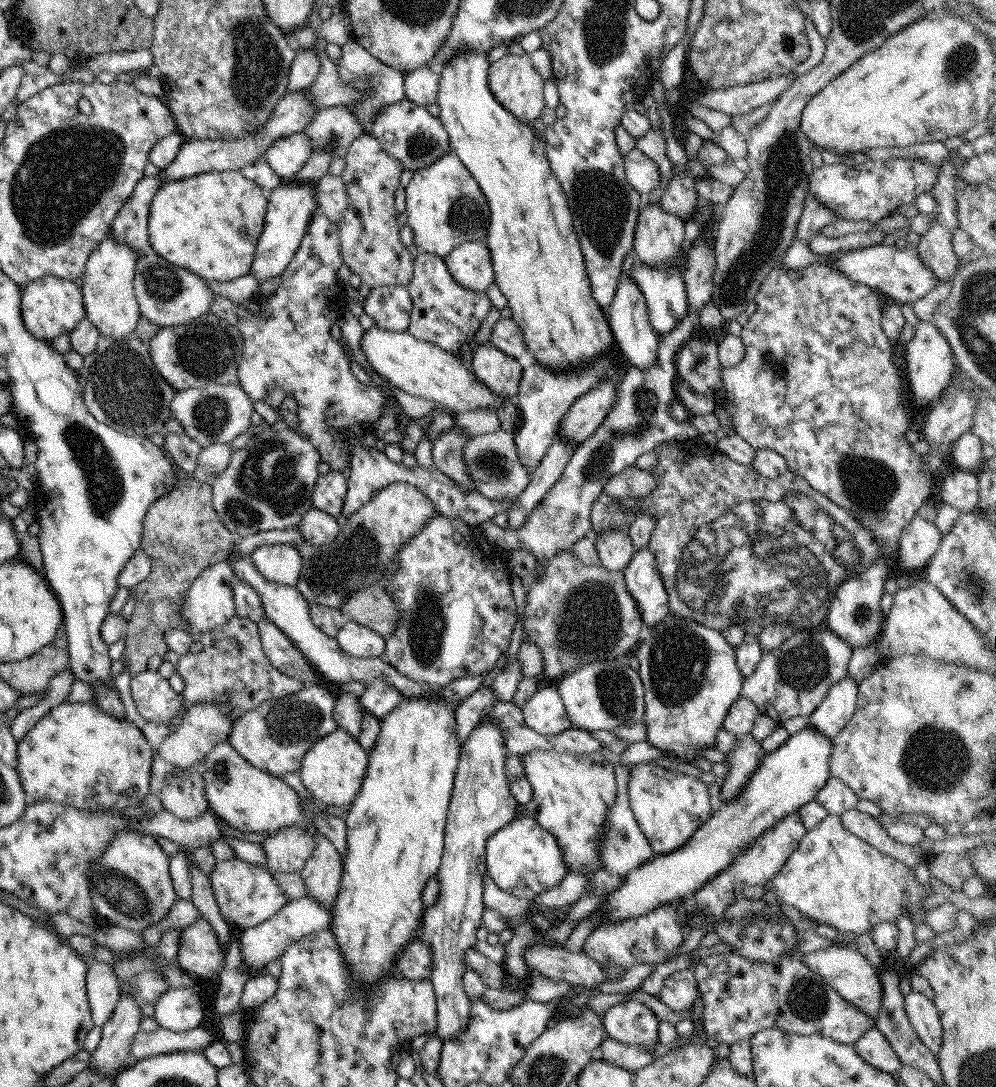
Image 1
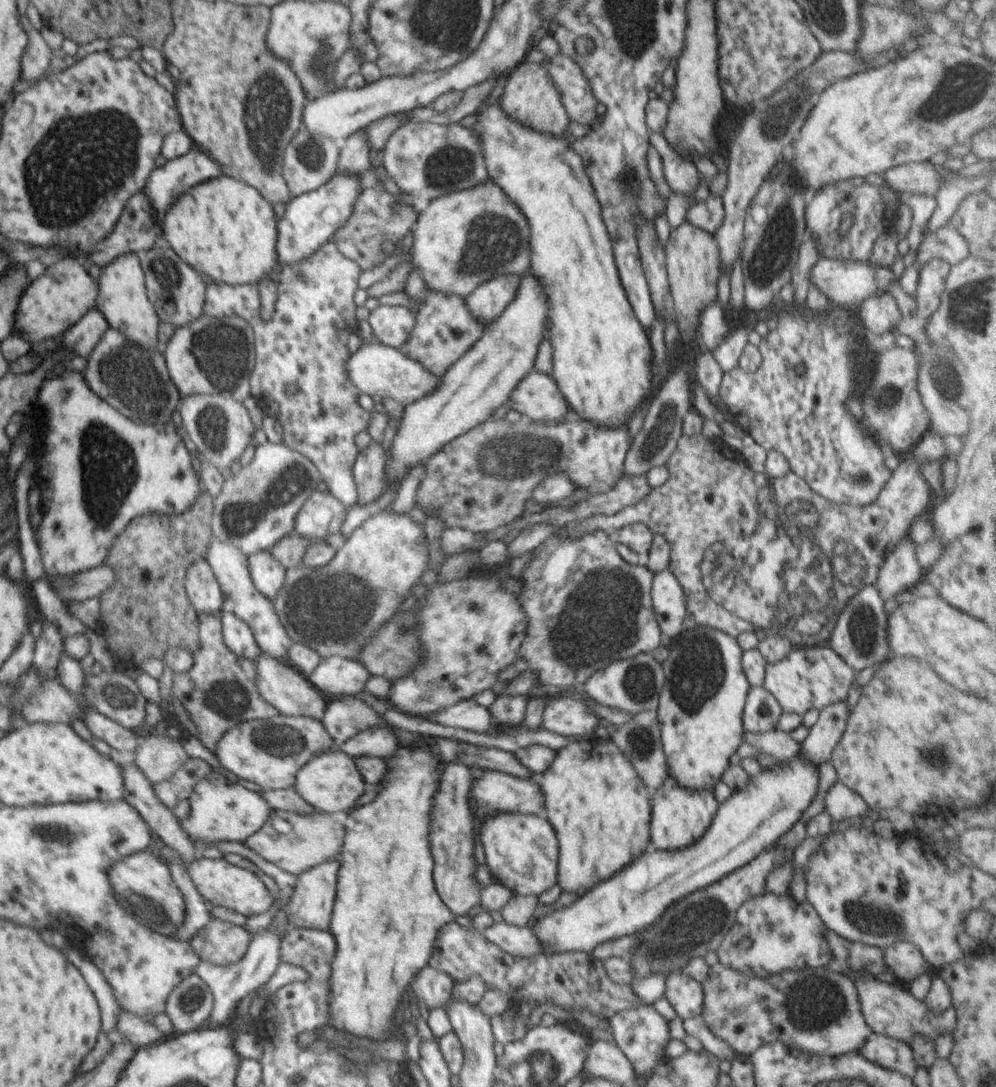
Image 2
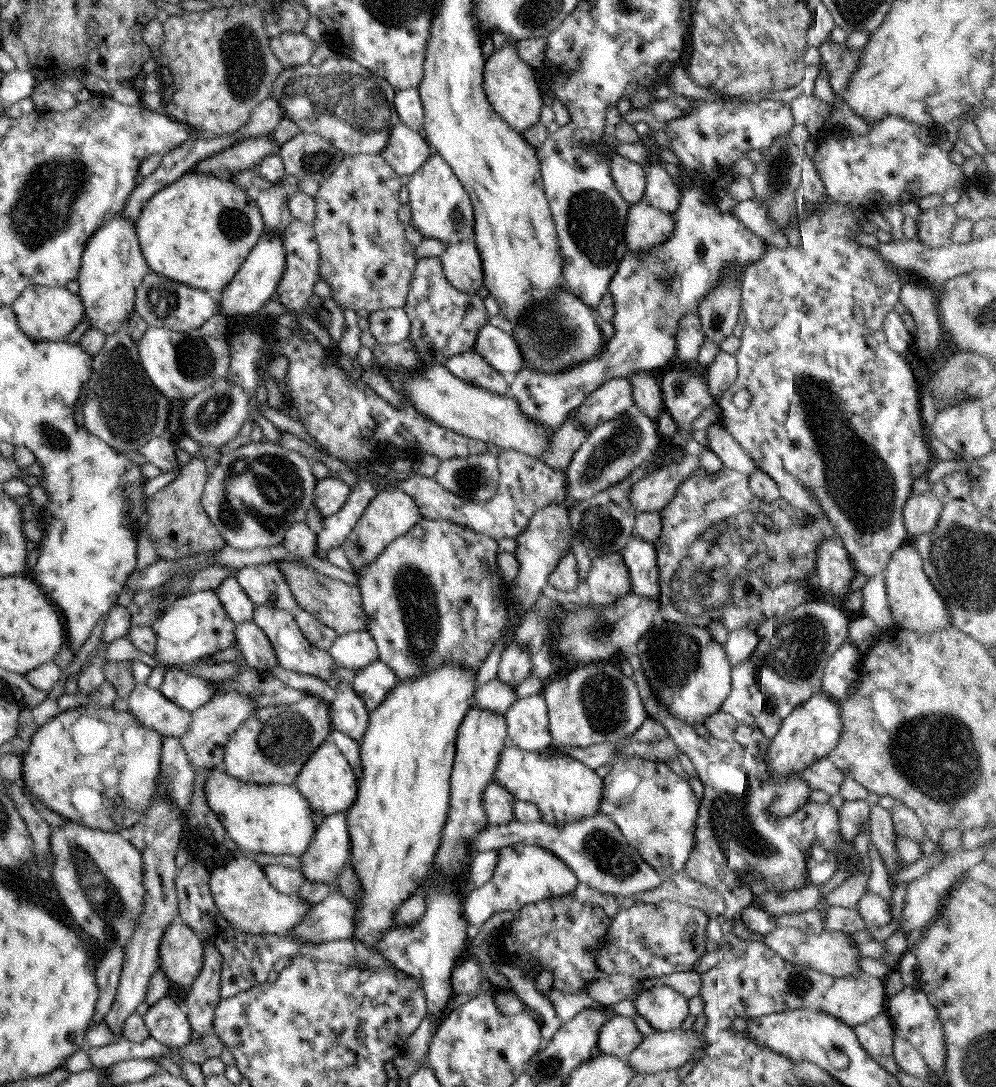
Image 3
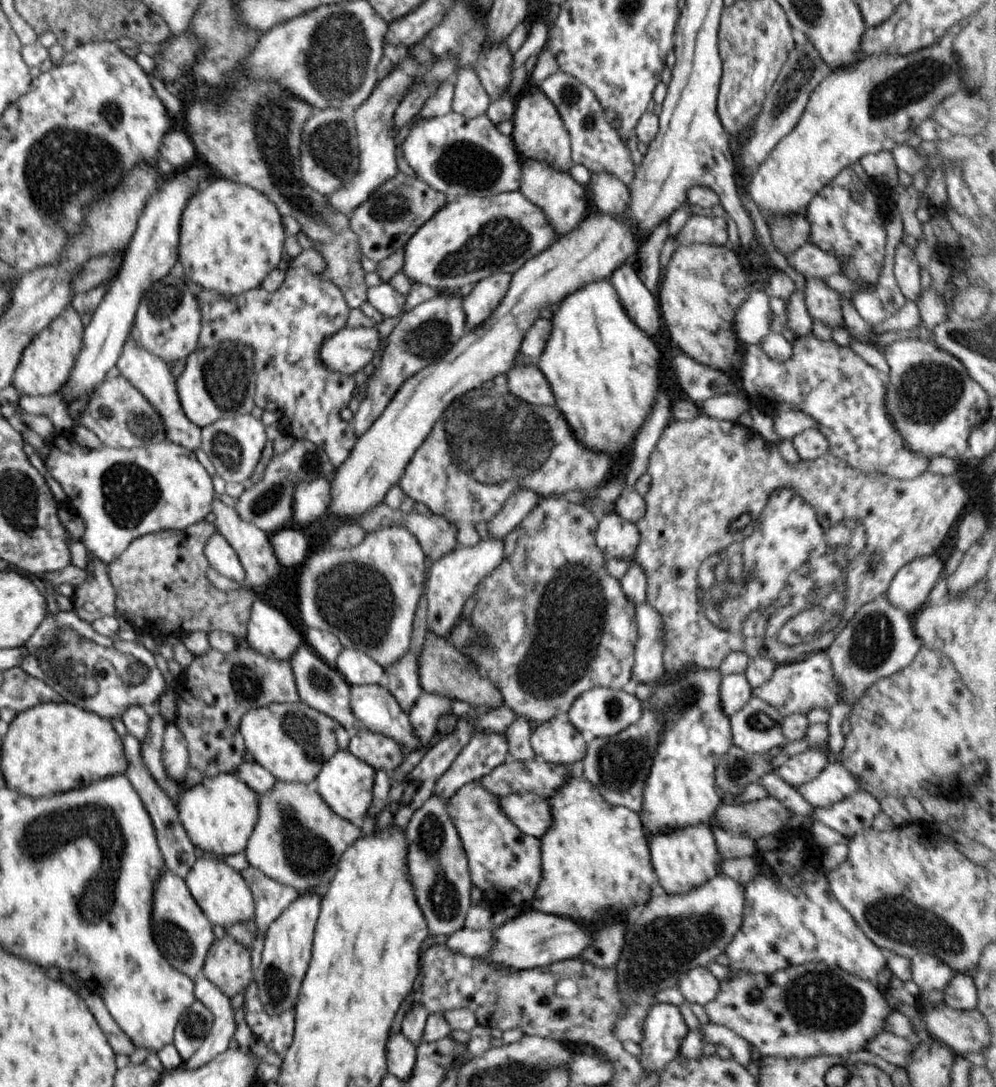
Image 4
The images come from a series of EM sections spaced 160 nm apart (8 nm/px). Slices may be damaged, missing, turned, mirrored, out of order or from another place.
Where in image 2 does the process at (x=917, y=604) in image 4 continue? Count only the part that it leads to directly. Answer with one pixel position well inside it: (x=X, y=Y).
(x=901, y=571)

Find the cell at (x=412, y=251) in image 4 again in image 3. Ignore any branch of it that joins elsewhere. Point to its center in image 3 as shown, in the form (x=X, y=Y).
(x=441, y=207)

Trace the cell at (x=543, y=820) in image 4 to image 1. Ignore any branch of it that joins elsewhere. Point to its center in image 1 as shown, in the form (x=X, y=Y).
(x=482, y=804)

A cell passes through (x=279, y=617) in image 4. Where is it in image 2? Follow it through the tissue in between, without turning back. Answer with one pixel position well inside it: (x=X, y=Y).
(x=239, y=639)

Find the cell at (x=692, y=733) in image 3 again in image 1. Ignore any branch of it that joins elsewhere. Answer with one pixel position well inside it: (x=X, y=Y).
(x=743, y=762)

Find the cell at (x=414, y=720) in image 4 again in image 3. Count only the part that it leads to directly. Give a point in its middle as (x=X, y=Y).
(x=434, y=597)

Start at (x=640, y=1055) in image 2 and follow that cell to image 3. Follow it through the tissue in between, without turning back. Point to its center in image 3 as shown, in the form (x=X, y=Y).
(x=619, y=1037)

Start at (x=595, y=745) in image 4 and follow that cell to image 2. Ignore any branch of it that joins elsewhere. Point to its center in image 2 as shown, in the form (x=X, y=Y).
(x=640, y=738)

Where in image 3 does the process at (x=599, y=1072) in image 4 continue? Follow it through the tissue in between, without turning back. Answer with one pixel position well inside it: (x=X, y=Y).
(x=663, y=1051)

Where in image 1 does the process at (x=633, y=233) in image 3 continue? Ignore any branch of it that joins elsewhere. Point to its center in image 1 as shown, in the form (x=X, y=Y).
(x=659, y=238)

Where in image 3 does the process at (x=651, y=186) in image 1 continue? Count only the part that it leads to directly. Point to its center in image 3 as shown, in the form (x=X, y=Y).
(x=631, y=179)

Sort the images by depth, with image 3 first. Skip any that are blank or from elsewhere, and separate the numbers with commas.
3, 1, 2, 4

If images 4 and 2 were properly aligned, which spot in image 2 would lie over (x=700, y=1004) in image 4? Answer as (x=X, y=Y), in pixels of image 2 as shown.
(x=691, y=1009)

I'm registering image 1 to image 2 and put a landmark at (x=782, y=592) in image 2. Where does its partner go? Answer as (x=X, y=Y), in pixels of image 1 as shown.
(x=782, y=593)

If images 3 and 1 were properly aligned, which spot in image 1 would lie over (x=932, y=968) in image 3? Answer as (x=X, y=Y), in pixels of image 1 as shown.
(x=931, y=981)

